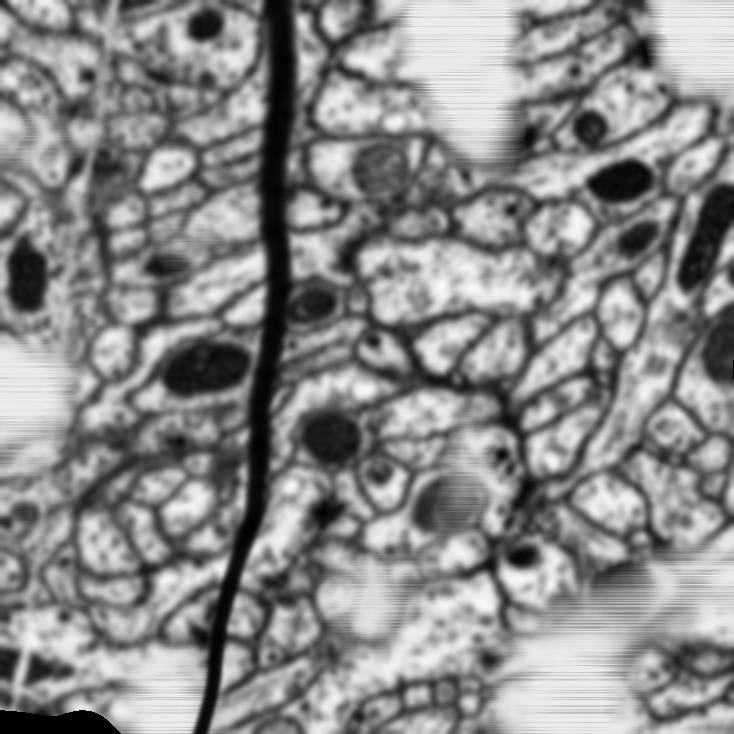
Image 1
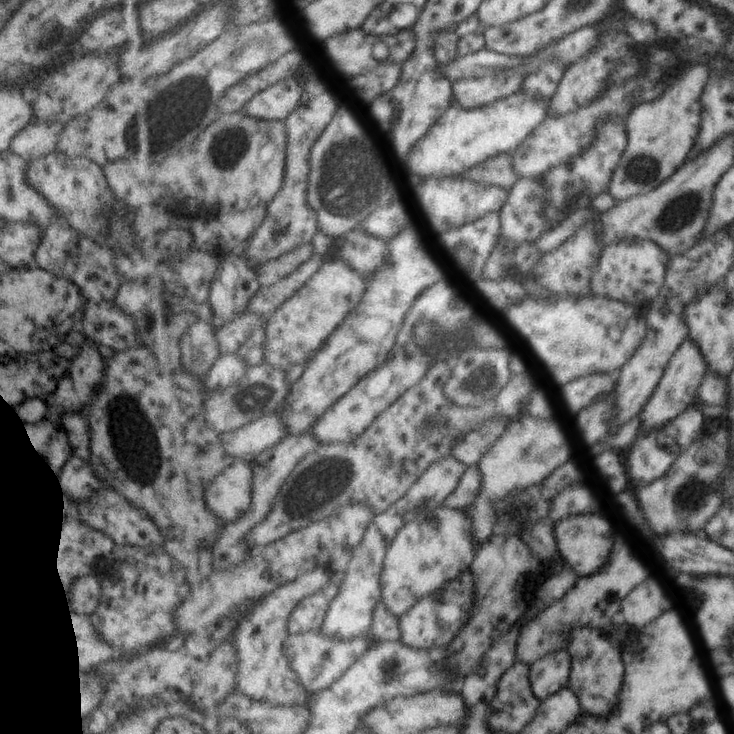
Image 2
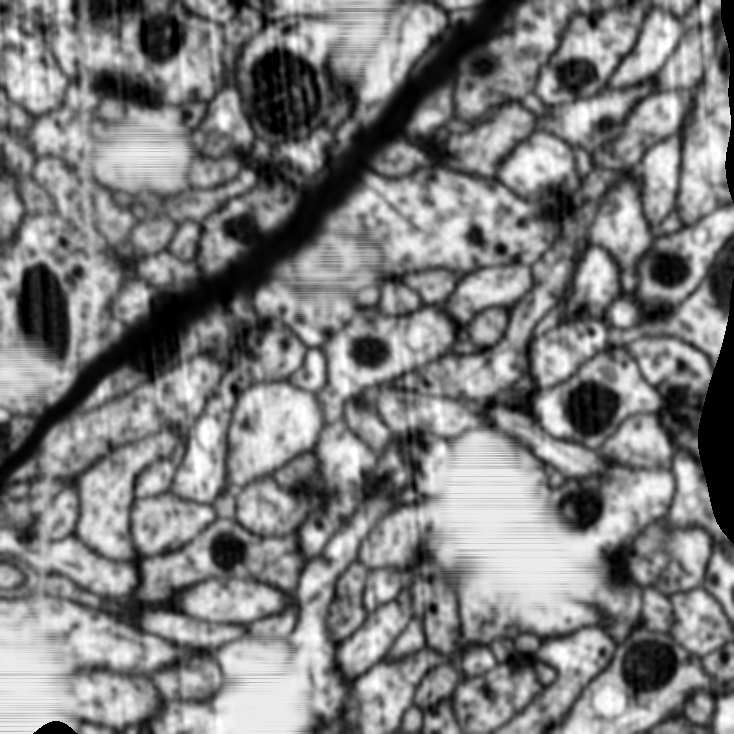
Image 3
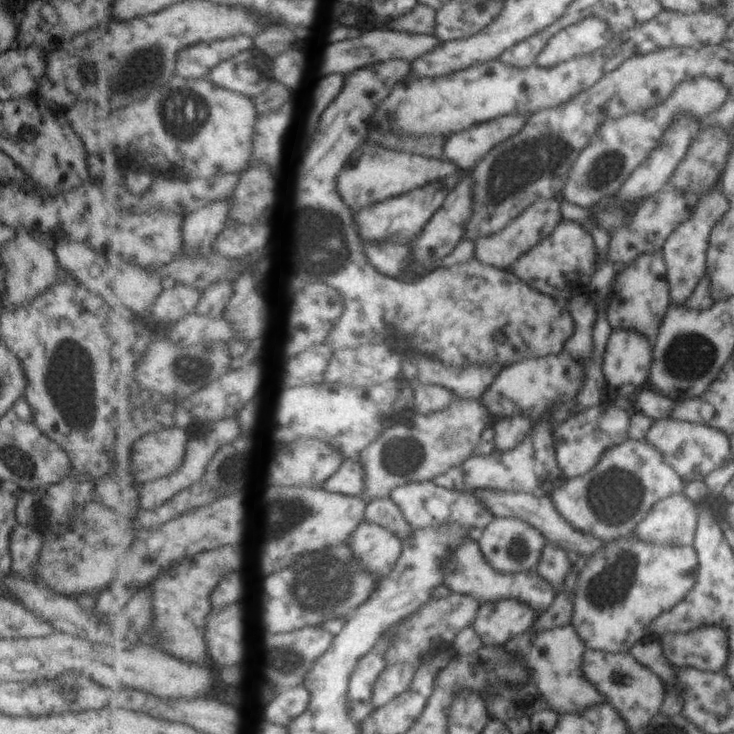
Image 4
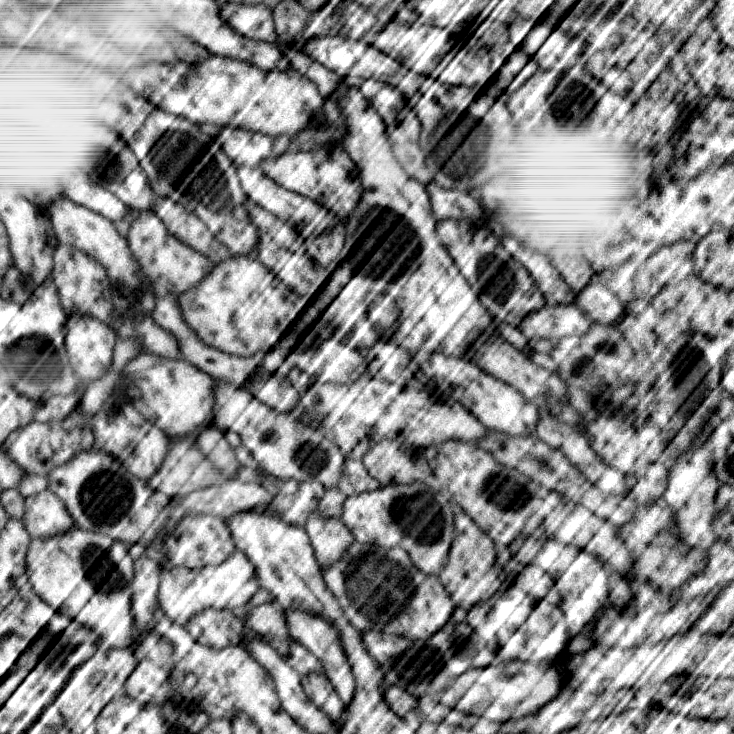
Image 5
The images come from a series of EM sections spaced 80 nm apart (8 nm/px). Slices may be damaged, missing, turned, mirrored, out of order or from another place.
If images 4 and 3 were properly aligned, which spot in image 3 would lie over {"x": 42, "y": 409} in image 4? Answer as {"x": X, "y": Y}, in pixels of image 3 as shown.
{"x": 11, "y": 334}

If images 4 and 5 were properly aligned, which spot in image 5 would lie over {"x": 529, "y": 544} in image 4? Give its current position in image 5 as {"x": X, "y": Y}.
{"x": 188, "y": 546}

